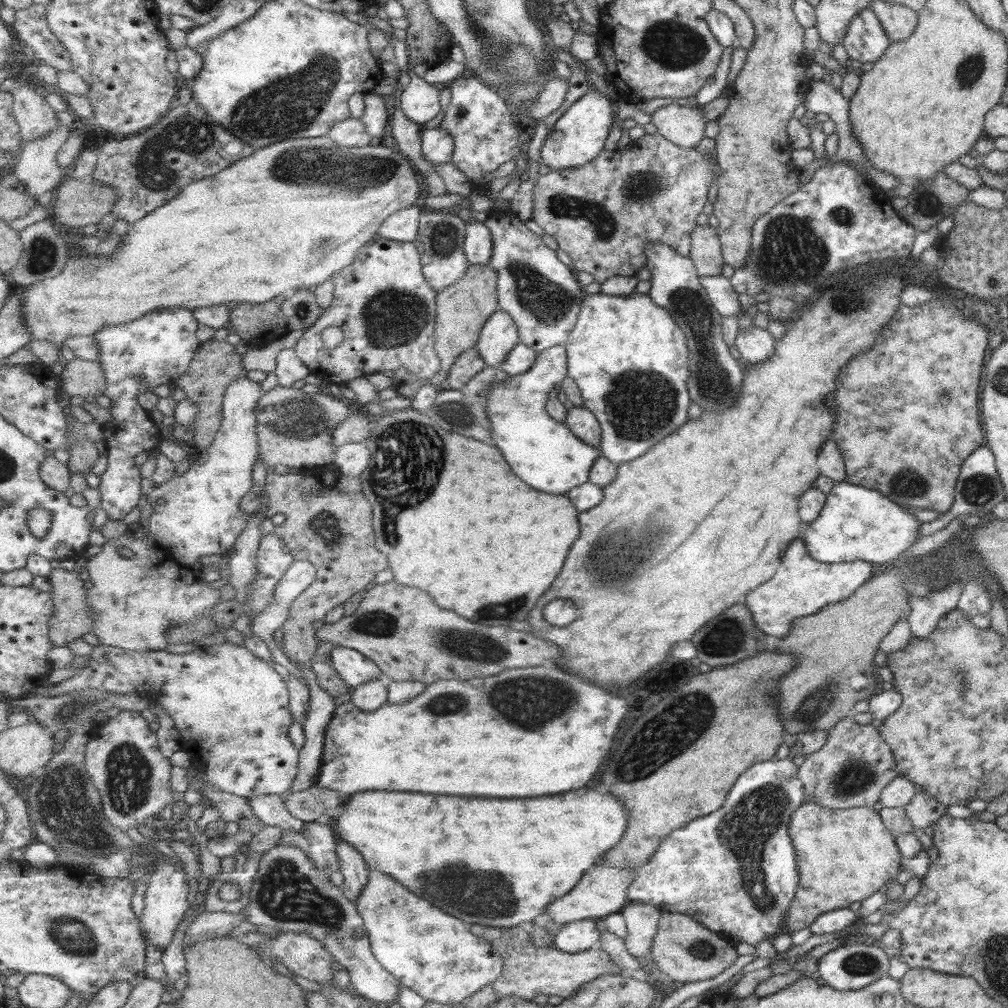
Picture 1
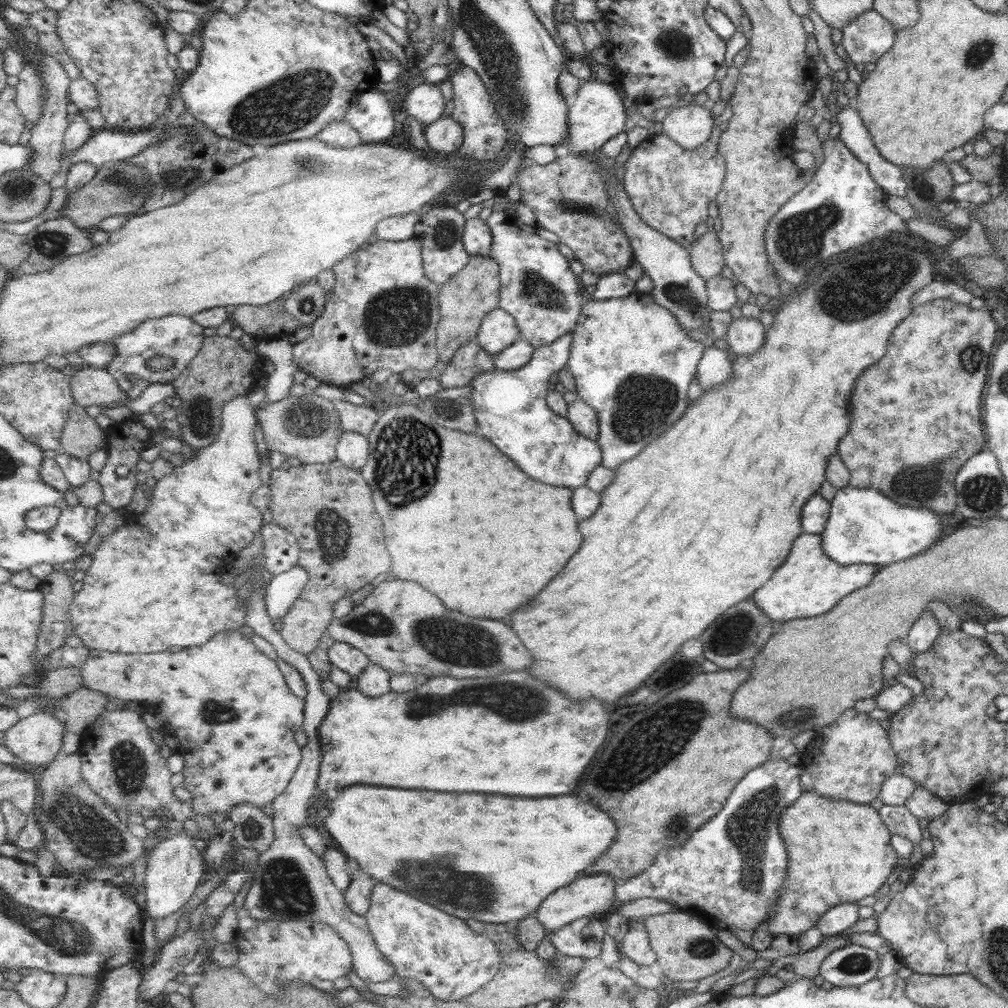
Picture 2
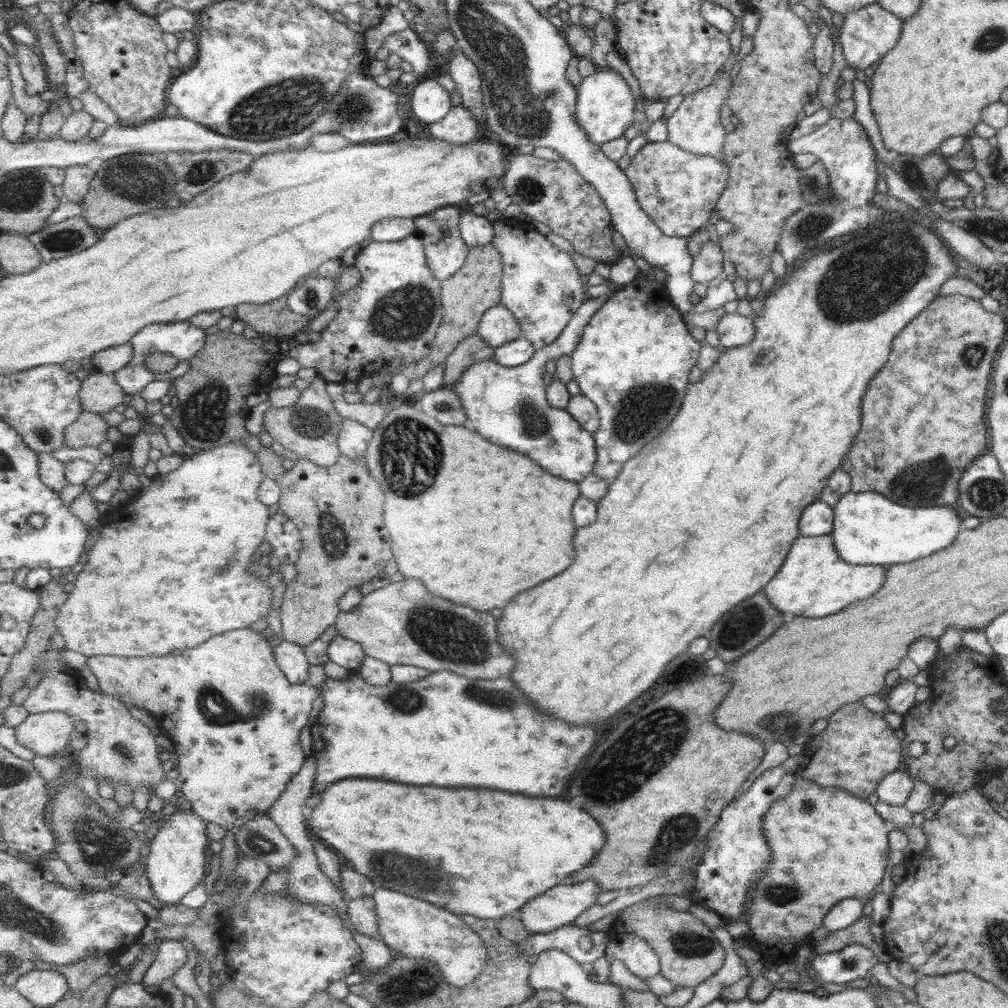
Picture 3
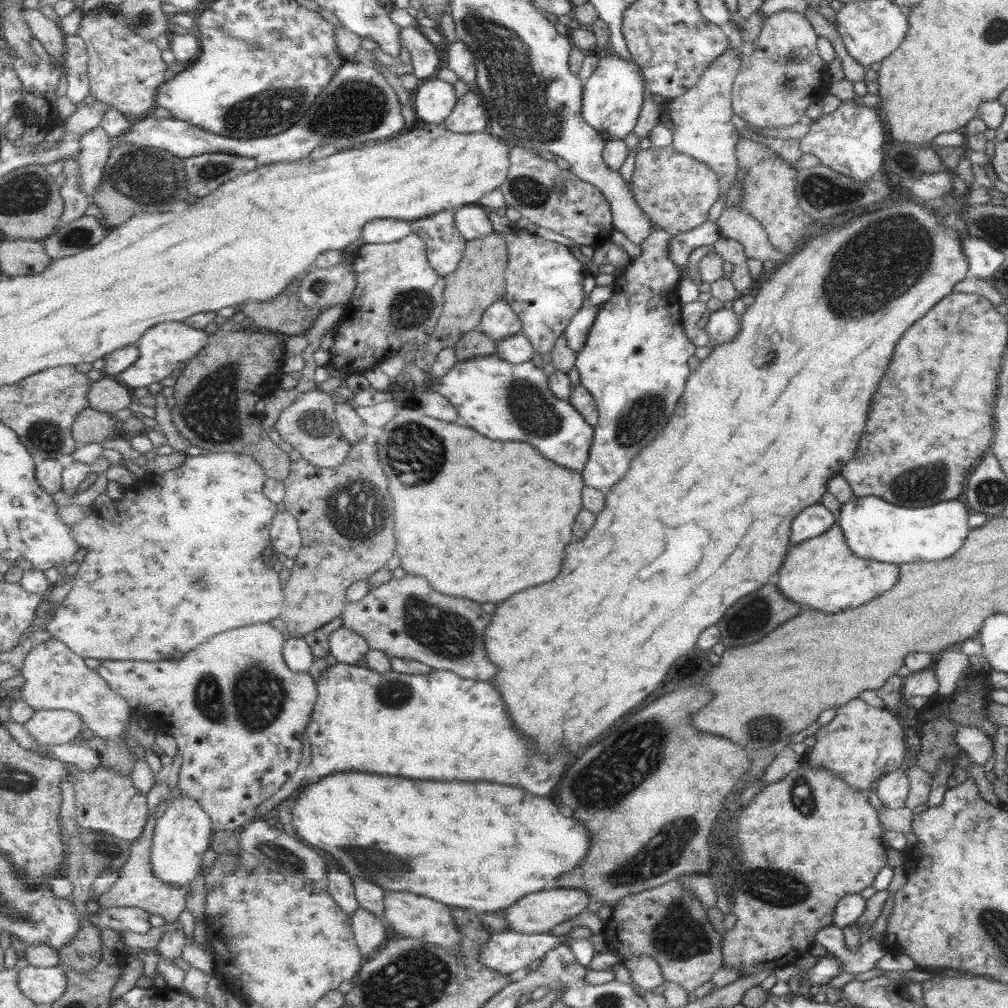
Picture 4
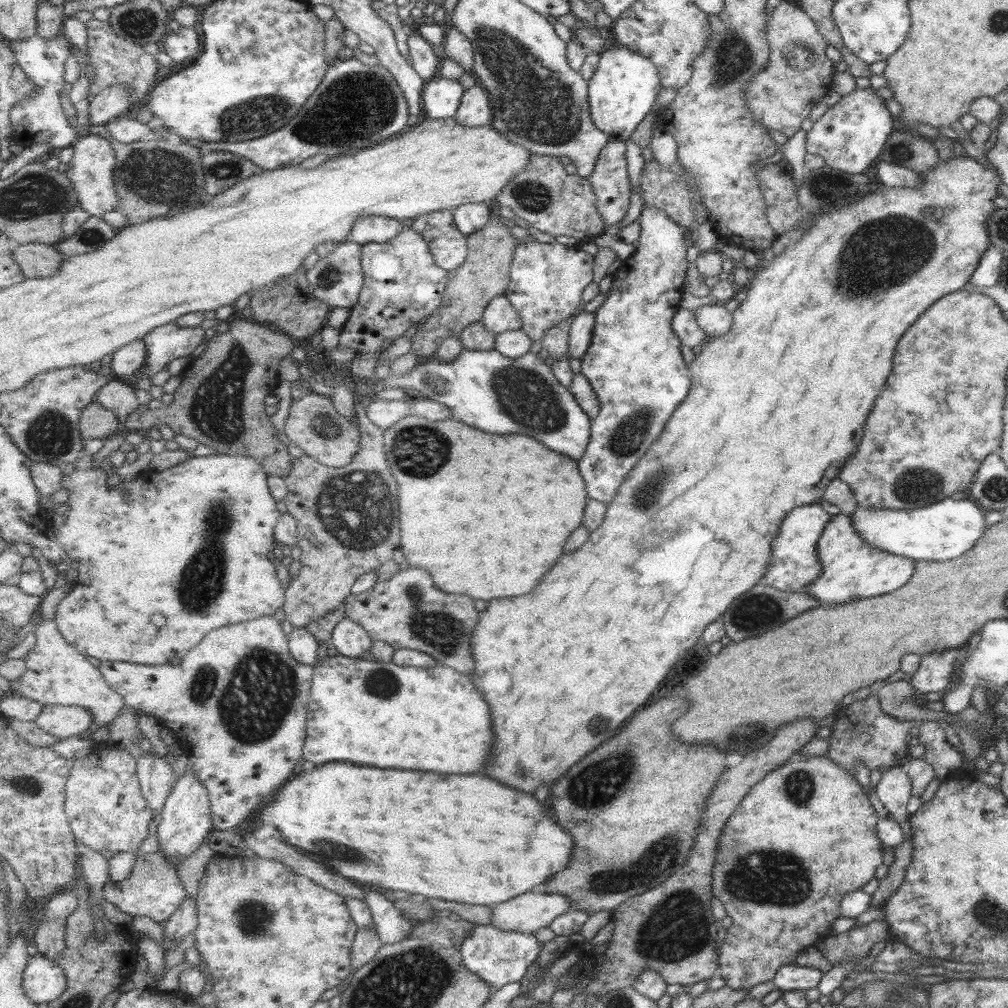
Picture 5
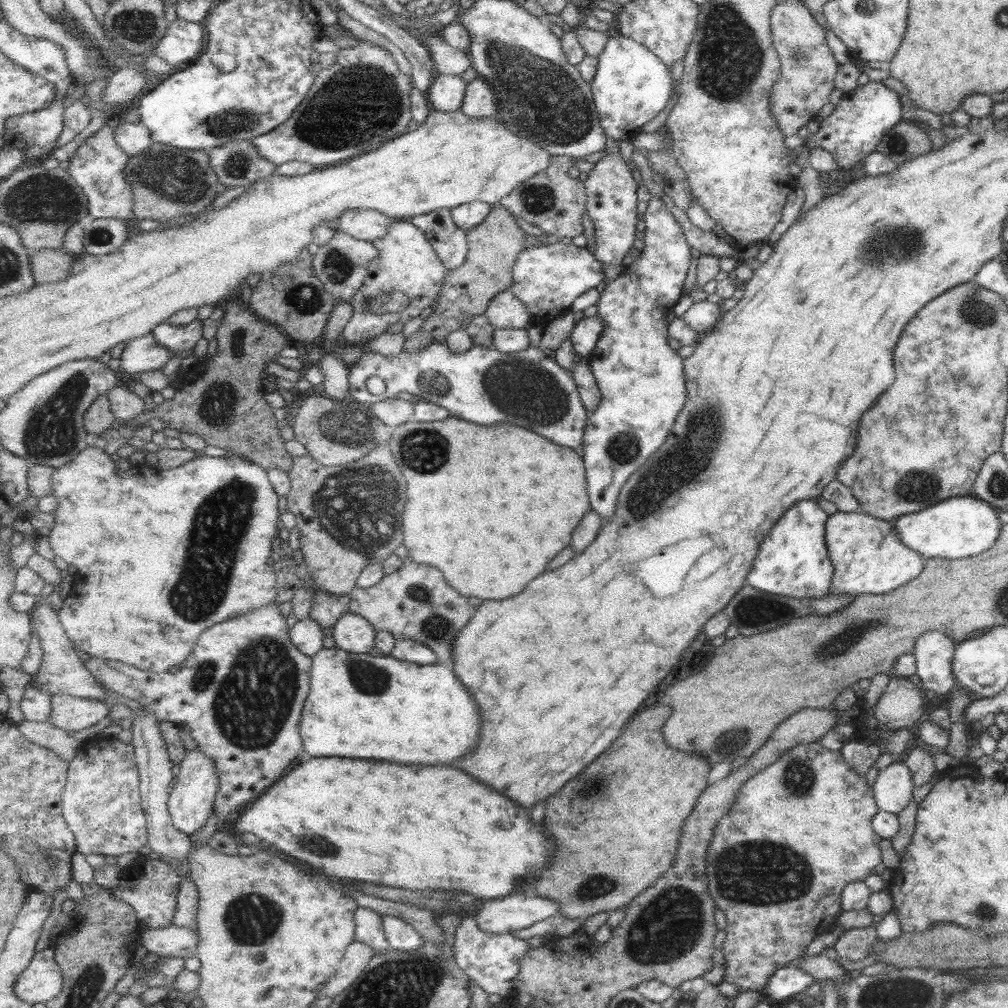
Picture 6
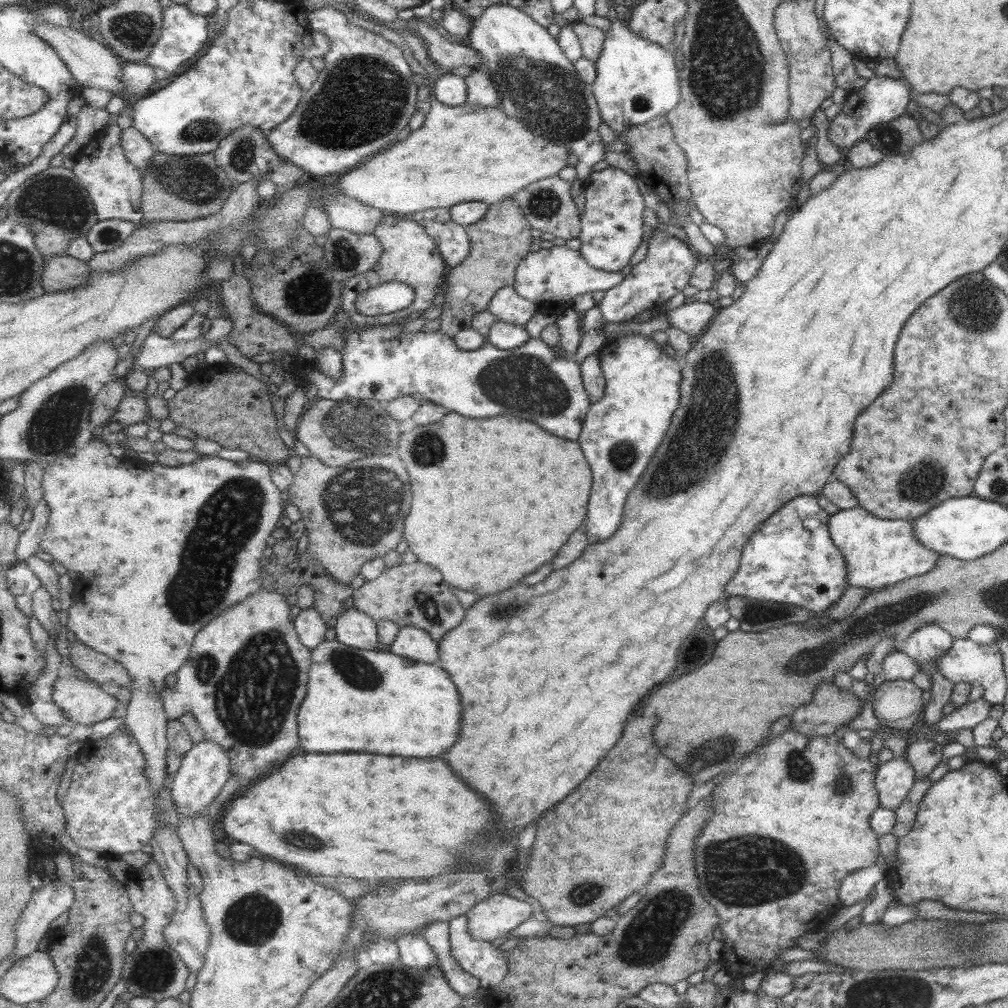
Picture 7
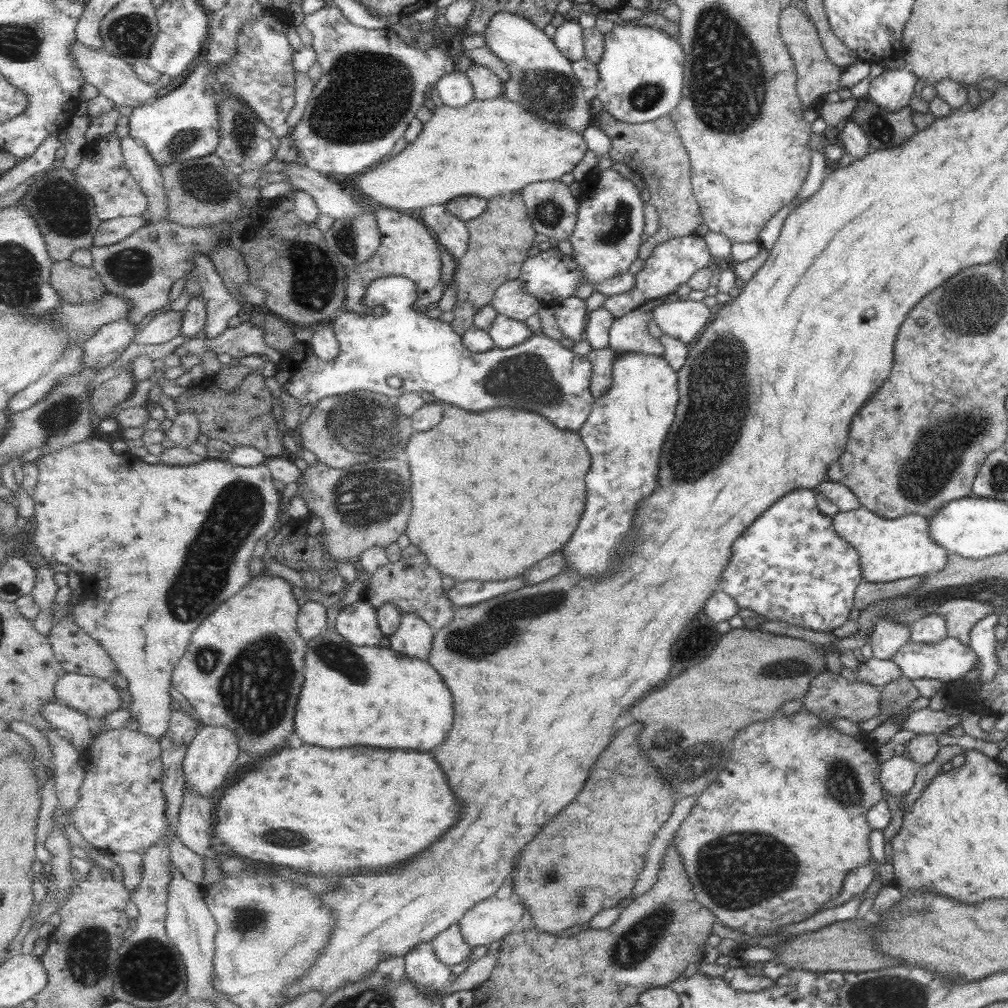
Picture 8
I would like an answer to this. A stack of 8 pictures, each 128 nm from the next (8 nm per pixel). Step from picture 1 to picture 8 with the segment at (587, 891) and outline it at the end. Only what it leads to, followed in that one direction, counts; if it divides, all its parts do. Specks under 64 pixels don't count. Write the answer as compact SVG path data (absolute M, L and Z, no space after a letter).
M491 897L466 912L460 922L461 932L471 947L487 947L517 930L523 916L525 906L515 897Z

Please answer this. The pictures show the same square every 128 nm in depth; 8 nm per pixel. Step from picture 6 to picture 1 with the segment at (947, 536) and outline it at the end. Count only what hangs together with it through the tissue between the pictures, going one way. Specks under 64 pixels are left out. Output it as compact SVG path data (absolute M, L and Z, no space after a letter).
M844 480L834 483L833 488L825 495L823 508L819 516L805 524L805 532L801 534L801 541L807 547L809 557L824 563L846 563L851 561L865 561L871 564L885 564L902 556L903 552L919 540L920 522L913 517L909 510L904 511L901 505L891 502L879 491L849 484Z

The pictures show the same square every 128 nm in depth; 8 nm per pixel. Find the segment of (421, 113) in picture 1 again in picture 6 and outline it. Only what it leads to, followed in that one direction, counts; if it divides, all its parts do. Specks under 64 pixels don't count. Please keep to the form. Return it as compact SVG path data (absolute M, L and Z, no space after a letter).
M438 74L429 88L431 108L449 112L461 109L467 85L459 76Z

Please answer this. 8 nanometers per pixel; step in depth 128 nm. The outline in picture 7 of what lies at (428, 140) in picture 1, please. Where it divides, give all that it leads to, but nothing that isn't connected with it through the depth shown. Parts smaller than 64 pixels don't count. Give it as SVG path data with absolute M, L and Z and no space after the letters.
M473 68L466 76L468 86L467 102L481 107L497 107L502 96L492 76L484 68Z

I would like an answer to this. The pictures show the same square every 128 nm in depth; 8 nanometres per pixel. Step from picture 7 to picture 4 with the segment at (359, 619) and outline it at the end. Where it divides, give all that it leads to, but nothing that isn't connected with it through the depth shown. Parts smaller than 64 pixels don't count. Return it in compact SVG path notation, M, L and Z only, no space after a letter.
M342 625L335 630L330 638L330 652L337 661L347 664L357 664L366 658L370 644L355 629Z

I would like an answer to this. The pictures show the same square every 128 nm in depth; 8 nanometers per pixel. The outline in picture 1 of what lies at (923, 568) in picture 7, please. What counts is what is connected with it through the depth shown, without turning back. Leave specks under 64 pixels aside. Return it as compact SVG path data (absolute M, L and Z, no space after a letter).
M800 537L793 539L783 556L777 570L765 584L759 584L751 596L747 596L744 606L751 611L755 627L763 631L770 640L787 634L788 625L793 619L815 614L829 604L840 602L871 576L873 566L865 561L846 563L824 563L809 557L805 543Z

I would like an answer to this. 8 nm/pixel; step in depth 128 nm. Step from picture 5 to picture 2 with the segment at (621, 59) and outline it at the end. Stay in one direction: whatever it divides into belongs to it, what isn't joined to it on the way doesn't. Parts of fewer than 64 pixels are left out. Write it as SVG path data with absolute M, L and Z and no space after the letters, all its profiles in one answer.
M594 79L582 81L577 99L570 106L569 131L570 138L561 146L571 155L582 156L583 153L599 151L613 136L622 134L627 124L627 106L613 86L613 80Z

